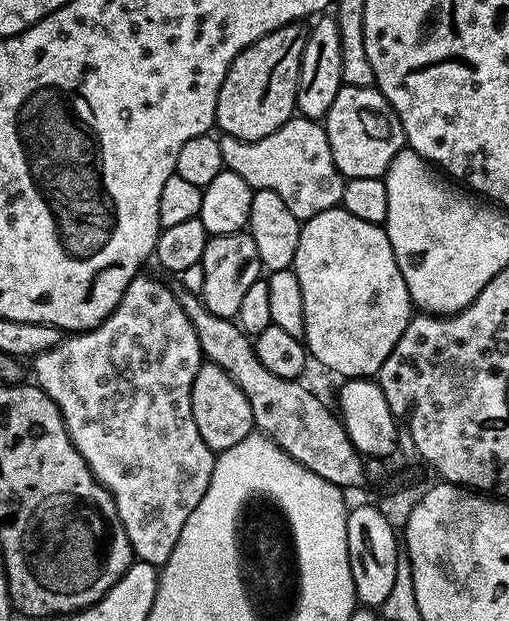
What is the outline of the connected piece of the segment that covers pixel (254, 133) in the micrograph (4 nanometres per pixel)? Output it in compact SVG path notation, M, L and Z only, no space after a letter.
M304 24L284 25L263 35L263 39L251 43L251 47L235 55L223 79L223 87L219 87L215 125L218 130L222 129L220 131L222 134L238 137L244 141L263 139L263 135L271 135L271 131L283 127L283 123L287 123L290 117L294 116L297 107L297 80L306 36L307 29Z

